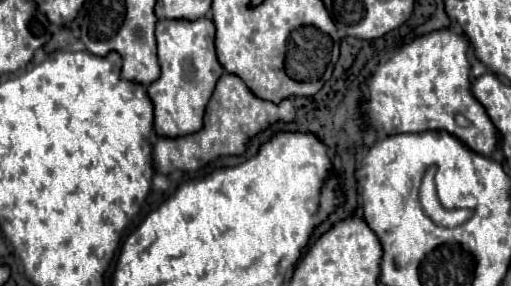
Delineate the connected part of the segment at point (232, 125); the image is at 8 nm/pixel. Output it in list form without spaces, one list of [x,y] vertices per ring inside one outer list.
[[[225,74],[219,78],[215,92],[205,110],[205,124],[197,134],[177,138],[160,137],[153,147],[155,169],[163,174],[174,170],[196,171],[205,168],[211,160],[219,156],[241,156],[253,136],[263,132],[267,126],[275,122],[291,122],[295,118],[295,110],[291,100],[283,100],[281,104],[273,104],[267,100],[259,100],[251,94],[251,90],[243,84],[241,78],[233,74]]]

